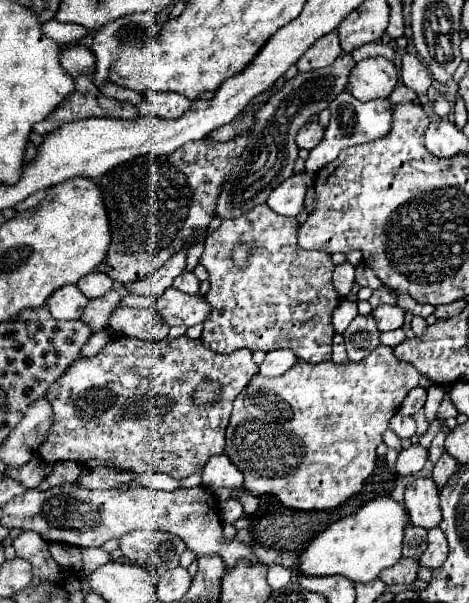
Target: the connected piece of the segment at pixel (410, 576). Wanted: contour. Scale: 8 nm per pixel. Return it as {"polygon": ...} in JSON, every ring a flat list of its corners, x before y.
{"polygon":[[399,559,393,567,387,567,381,571,379,579,385,581,387,585,395,585,395,583,401,583,401,585,409,585,417,579,417,571,419,571,419,561,415,559]]}

